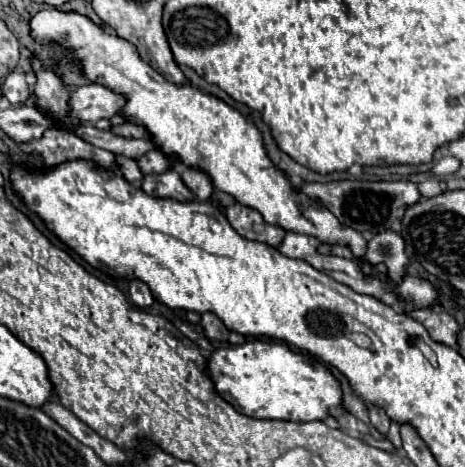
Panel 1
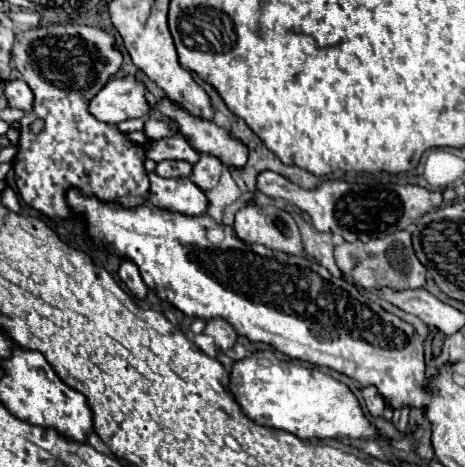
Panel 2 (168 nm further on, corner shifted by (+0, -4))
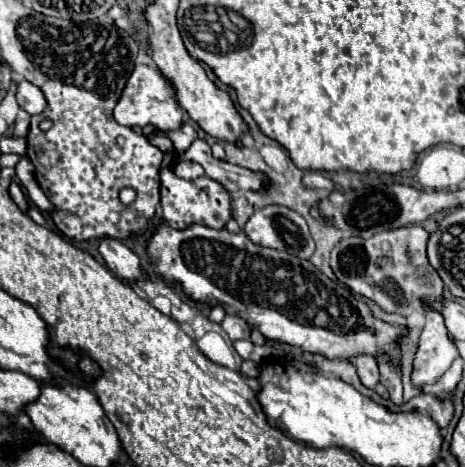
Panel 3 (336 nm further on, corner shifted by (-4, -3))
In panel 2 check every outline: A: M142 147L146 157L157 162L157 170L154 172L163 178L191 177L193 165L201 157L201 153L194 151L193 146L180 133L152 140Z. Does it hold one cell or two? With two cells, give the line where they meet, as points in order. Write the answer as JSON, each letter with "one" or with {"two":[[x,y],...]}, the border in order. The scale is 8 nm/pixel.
{"A":{"two":[[157,163],[165,159],[181,159],[188,161],[192,165]]}}

